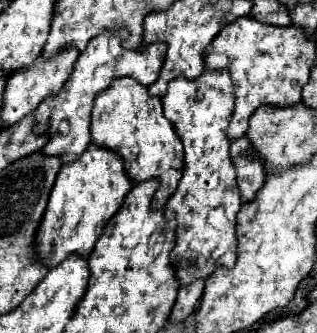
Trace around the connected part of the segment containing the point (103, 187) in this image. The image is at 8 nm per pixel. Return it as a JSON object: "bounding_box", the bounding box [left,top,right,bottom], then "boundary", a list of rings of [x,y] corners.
{"bounding_box":[36,142,132,268],"boundary":[[[92,142],[88,150],[80,154],[80,158],[70,164],[64,164],[58,172],[56,184],[50,192],[50,200],[46,206],[46,214],[36,234],[38,258],[52,268],[58,266],[70,254],[88,256],[96,240],[100,238],[104,224],[118,212],[130,188],[132,182],[130,178],[126,178],[122,156]]]}

